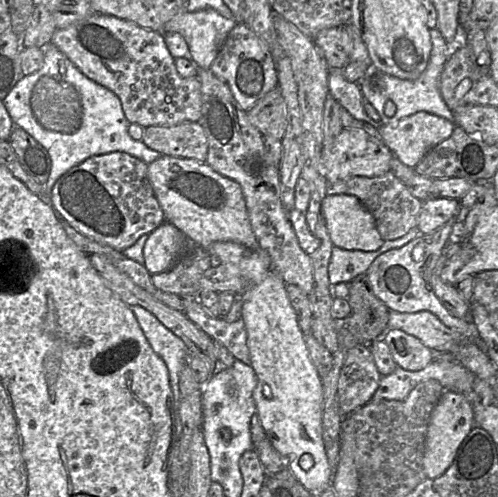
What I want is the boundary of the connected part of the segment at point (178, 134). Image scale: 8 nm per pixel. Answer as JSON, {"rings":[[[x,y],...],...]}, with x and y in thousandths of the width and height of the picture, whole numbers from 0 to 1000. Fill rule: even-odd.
{"rings":[[[400,245],[299,254],[289,258],[285,284],[325,312],[388,320],[402,328],[410,328],[416,316],[416,278]]]}

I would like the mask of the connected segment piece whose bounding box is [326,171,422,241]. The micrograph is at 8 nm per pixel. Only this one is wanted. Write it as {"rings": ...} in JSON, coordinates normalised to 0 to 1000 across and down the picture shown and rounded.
{"rings":[[[783,344],[755,356],[713,354],[675,368],[657,366],[655,384],[659,392],[695,390],[717,396],[749,435],[771,485],[805,479],[837,455],[847,404],[829,396],[811,368]]]}

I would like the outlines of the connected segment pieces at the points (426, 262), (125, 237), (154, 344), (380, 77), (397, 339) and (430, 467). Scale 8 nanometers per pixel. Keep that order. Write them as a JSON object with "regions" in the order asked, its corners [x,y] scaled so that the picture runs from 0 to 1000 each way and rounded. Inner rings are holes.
{"regions":[[[[916,443],[902,445],[876,465],[837,477],[799,501],[787,501],[759,515],[735,547],[743,581],[783,626],[837,630],[859,626],[871,632],[896,658],[922,668],[940,684],[964,686],[952,652],[940,642],[908,636],[876,598],[865,557],[869,543],[902,487],[908,455]]],[[[223,306],[217,310],[181,316],[159,332],[135,344],[114,362],[104,380],[102,396],[96,406],[106,414],[114,429],[118,429],[133,443],[133,447],[157,469],[201,491],[215,493],[239,507],[247,507],[251,501],[265,495],[281,477],[301,471],[331,447],[329,429],[319,412],[319,406],[309,390],[305,372],[297,358],[295,332],[297,330],[289,328],[277,318],[247,306]]],[[[277,614],[259,618],[297,692],[335,736],[347,793],[347,823],[361,841],[359,753],[376,724],[380,726],[380,708],[367,686],[297,624]]],[[[863,58],[865,103],[861,123],[845,147],[831,161],[803,159],[785,151],[769,149],[745,139],[733,155],[719,161],[717,171],[727,187],[731,201],[743,207],[763,233],[767,252],[797,254],[799,245],[837,225],[857,225],[882,235],[888,235],[916,252],[912,245],[910,225],[894,209],[884,189],[884,153],[890,135],[900,115],[920,99],[918,91],[902,91],[892,80],[880,58]],[[777,203],[785,203],[795,213],[795,223],[789,233],[777,233],[771,225],[771,215]]],[[[805,664],[779,666],[771,686],[793,730],[811,744],[843,746],[871,726],[863,700]]],[[[892,787],[865,831],[855,869],[849,911],[849,950],[855,964],[871,968],[896,950],[952,857],[952,827],[942,803],[928,791]]]]}

